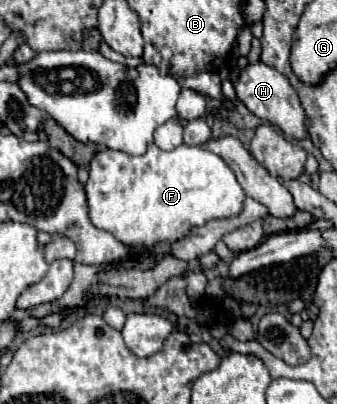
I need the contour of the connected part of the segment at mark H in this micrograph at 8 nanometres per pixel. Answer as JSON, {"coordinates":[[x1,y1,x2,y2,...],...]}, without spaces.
{"coordinates":[[262,61,256,65,248,65,238,77,236,95,256,117,268,119,272,125,278,125,288,137,292,137,292,139,306,139,308,137,306,113,304,113,304,107,298,99,298,93,288,83,288,79,284,75,280,75,276,69,264,65]]}

